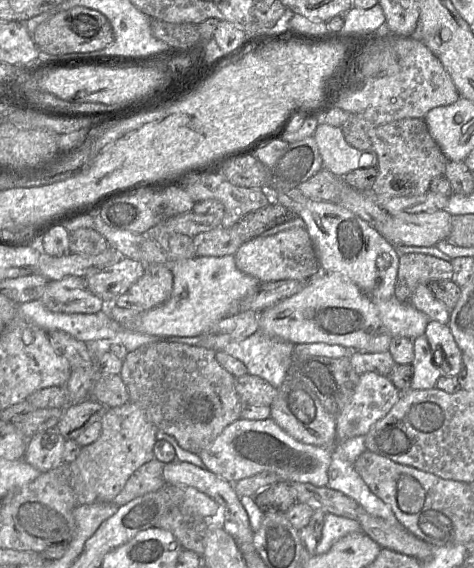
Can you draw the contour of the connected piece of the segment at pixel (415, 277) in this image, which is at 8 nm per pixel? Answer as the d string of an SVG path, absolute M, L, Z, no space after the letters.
M421 253L401 254L394 295L399 301L410 303L410 298L418 285L428 285L433 280L452 280L452 277L453 267L449 261Z

